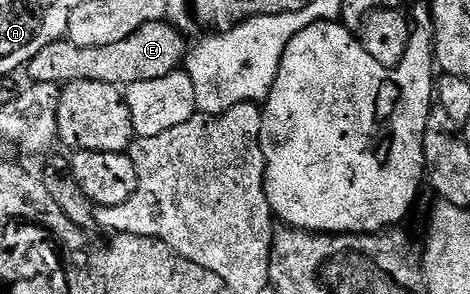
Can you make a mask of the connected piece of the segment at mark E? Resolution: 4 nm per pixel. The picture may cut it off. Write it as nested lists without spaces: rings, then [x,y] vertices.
[[[167,20],[146,23],[146,27],[138,27],[134,35],[106,47],[78,47],[67,39],[50,43],[42,54],[43,80],[48,83],[97,81],[127,87],[134,83],[146,83],[146,79],[162,79],[177,72],[186,61],[184,37],[168,24]]]

